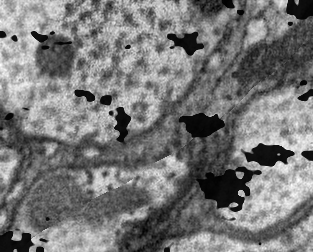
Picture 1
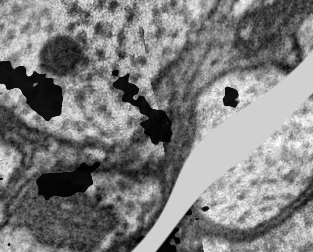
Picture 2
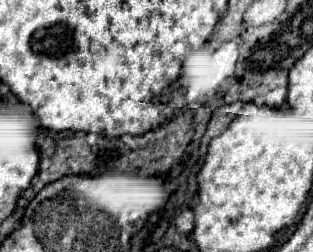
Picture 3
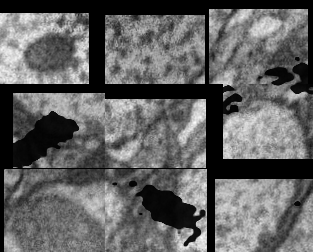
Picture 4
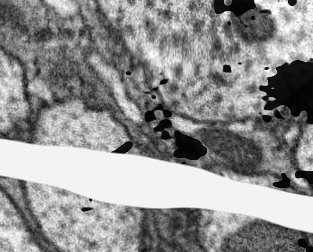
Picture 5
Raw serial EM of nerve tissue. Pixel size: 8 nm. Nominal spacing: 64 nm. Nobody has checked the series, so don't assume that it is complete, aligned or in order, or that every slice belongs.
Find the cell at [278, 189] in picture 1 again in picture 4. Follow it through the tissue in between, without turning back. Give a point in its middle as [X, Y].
[244, 184]

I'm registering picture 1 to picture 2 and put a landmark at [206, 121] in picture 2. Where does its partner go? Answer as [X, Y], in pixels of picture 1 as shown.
[235, 145]

